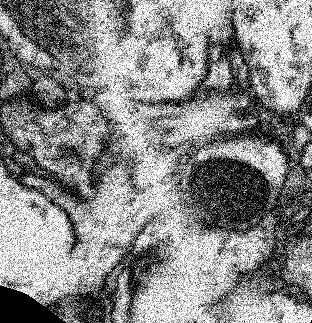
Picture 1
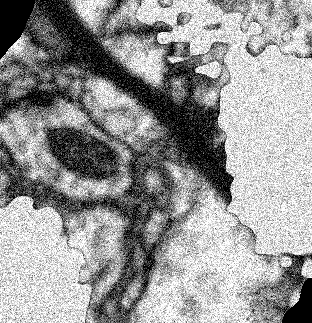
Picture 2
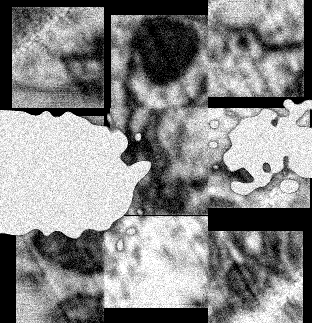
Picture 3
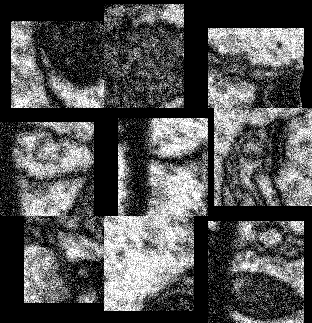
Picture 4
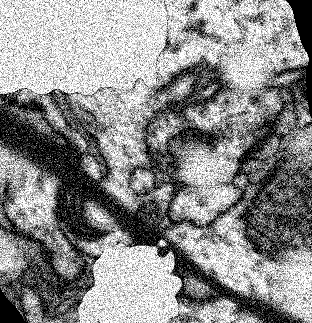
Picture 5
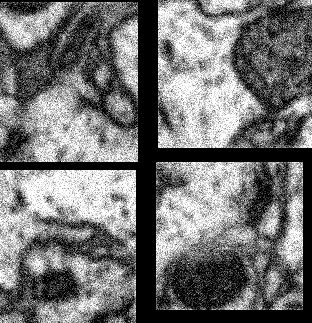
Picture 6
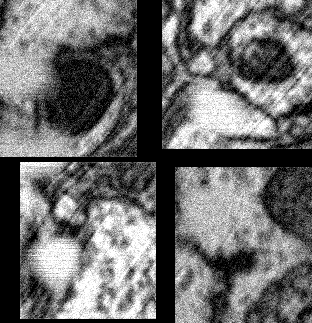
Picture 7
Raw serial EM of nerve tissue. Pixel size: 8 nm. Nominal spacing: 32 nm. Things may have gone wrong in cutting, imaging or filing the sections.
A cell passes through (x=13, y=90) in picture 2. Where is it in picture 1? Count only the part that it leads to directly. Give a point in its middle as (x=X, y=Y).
(x=13, y=83)

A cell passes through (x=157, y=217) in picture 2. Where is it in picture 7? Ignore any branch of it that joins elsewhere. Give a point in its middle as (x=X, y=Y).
(x=179, y=3)

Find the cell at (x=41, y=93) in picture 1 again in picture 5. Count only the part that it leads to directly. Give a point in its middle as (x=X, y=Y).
(x=266, y=149)

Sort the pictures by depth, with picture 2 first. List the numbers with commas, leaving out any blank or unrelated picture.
2, 3, 4, 7, 5, 6, 1

